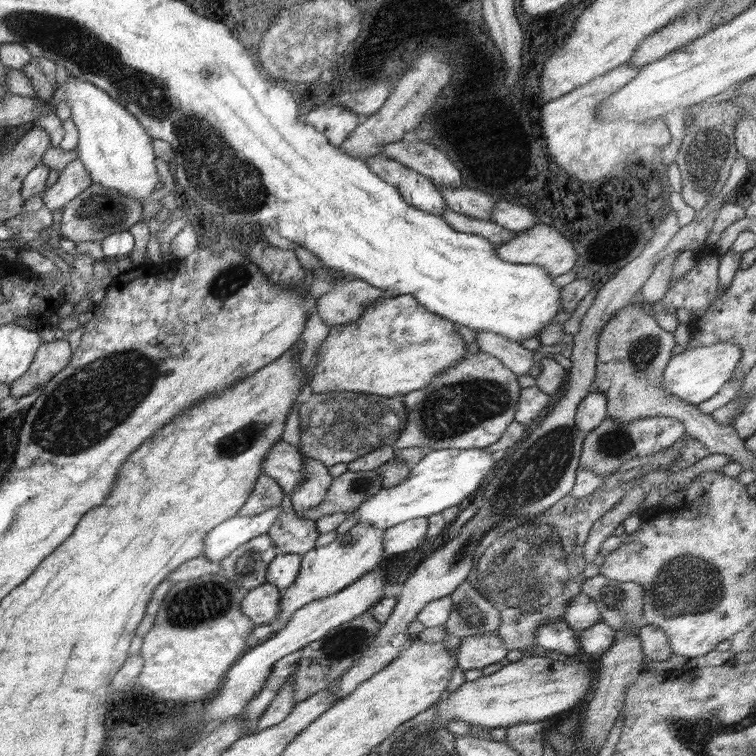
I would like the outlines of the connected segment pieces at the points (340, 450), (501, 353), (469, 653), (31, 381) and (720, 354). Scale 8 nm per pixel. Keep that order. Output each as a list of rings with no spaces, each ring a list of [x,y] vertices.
[[[308,390],[299,418],[302,453],[329,467],[356,461],[372,450],[394,445],[408,422],[408,410],[404,408],[404,395],[382,398],[374,394],[334,391],[316,394]]]
[[[478,331],[475,340],[480,351],[500,359],[514,374],[526,376],[534,366],[534,353],[518,341],[508,340],[500,334]]]
[[[496,633],[468,636],[461,640],[456,650],[457,663],[463,671],[482,669],[484,666],[502,661],[506,658],[507,652],[502,638]]]
[[[67,338],[46,341],[36,353],[31,369],[19,380],[10,384],[10,395],[20,398],[32,394],[40,385],[45,385],[51,378],[65,370],[73,356],[72,346],[68,343]]]
[[[720,342],[712,346],[686,348],[668,362],[662,374],[662,383],[669,394],[678,399],[698,405],[714,397],[734,374],[742,358],[742,349],[736,343]]]

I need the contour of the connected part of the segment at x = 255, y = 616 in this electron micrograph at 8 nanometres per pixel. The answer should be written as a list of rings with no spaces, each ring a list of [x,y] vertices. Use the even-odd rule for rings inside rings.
[[[265,583],[257,588],[250,589],[243,599],[241,610],[260,626],[270,623],[281,612],[281,591],[274,584]]]

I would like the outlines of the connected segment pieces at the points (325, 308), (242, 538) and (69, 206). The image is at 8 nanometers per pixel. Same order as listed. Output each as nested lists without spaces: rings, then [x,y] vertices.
[[[338,275],[334,288],[320,295],[316,302],[317,312],[327,325],[348,324],[360,320],[364,308],[378,298],[387,296],[385,290],[369,282]]]
[[[280,505],[256,516],[240,516],[224,521],[204,538],[204,556],[211,562],[222,562],[240,546],[256,536],[266,534],[282,514]]]
[[[92,183],[84,192],[81,192],[74,200],[66,203],[62,208],[60,218],[60,231],[64,239],[72,241],[101,241],[113,234],[124,231],[127,214],[120,199],[125,197],[114,188],[106,188],[98,183]]]

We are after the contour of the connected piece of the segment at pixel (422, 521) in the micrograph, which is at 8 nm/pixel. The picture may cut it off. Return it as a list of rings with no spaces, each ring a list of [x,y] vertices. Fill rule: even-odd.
[[[428,517],[412,519],[384,529],[384,558],[420,547],[427,538]]]

